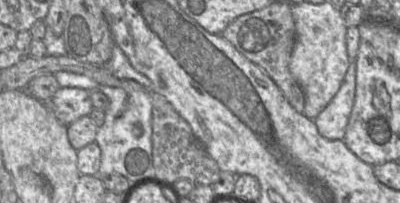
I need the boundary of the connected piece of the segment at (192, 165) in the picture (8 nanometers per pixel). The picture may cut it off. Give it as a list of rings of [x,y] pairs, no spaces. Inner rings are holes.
[[[153,92],[152,98],[152,152],[154,178],[176,182],[189,179],[195,185],[213,185],[221,170],[195,137],[190,125],[176,112],[171,103],[161,94]]]

